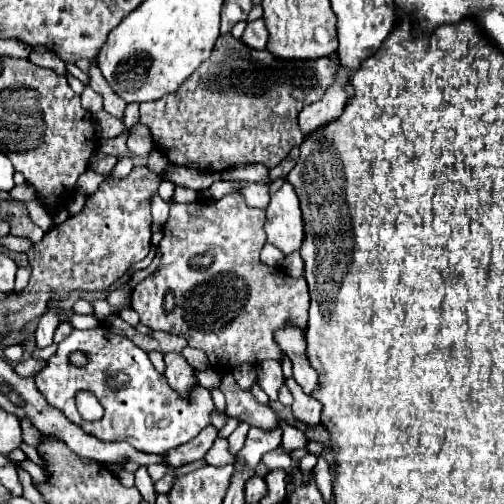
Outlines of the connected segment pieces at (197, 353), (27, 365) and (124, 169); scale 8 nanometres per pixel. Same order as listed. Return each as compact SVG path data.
M187 346L181 354L195 370L204 371L211 368L210 362L202 350Z
M24 359L24 361L16 363L14 369L16 369L18 375L34 375L34 373L38 373L38 369L42 369L44 365L46 365L46 361L38 363L38 361L34 361L34 359Z
M124 157L121 158L115 167L113 168L109 177L111 178L123 178L126 177L131 170L133 169L134 165L130 158Z

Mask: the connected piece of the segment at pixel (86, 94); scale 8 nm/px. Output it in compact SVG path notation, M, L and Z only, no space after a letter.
M86 87L86 89L82 91L82 105L84 105L88 111L98 113L98 111L102 109L102 97L100 97L96 91L92 91L90 87Z

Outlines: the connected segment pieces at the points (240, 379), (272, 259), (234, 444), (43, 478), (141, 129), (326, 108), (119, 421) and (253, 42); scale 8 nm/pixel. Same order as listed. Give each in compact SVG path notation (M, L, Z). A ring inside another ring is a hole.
M240 365L238 369L234 369L232 375L240 387L250 387L256 381L256 367L254 365Z
M266 243L264 245L264 249L262 249L262 261L266 263L266 265L282 265L282 261L284 261L284 253L280 251L280 249L276 249L274 245L270 245L270 243Z
M240 423L240 429L236 429L230 437L228 437L228 449L230 449L230 455L234 457L234 465L238 465L238 453L244 445L244 437L246 437L246 431L250 429L250 425L246 423Z
M30 459L22 461L22 465L20 465L20 467L22 467L22 469L26 469L26 471L32 475L32 483L34 483L34 485L42 485L42 483L46 483L46 481L50 479L50 473L48 473L44 467L40 467L40 465L32 463Z
M141 123L134 125L127 139L127 148L130 153L133 155L147 154L153 147L154 143L149 129Z
M338 59L336 61L336 79L334 83L326 89L326 93L322 95L320 101L314 101L310 105L306 105L300 115L298 115L298 123L302 133L310 133L310 129L318 129L322 125L326 125L326 121L332 121L334 117L338 117L346 105L346 85L350 81L350 73L352 69L342 65Z
M104 323L86 331L74 329L58 345L56 355L48 359L48 365L36 375L36 385L52 407L60 409L86 433L102 441L128 441L144 453L168 453L170 449L188 443L202 427L210 425L210 413L214 411L210 391L198 387L190 393L190 401L182 401L182 397L168 387L166 377L156 373L148 353L130 339L112 333ZM72 351L88 353L88 365L82 369L70 365L68 355ZM80 389L92 391L102 403L104 417L100 421L84 421L80 417L74 405L74 393Z
M256 19L256 21L250 21L244 35L242 35L242 41L254 49L266 49L268 45L268 29L266 29L266 23L262 19Z

